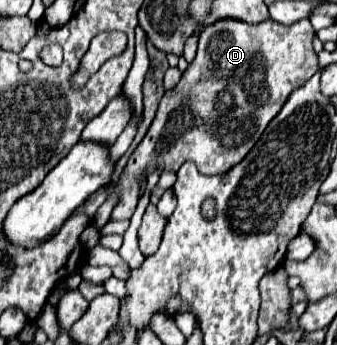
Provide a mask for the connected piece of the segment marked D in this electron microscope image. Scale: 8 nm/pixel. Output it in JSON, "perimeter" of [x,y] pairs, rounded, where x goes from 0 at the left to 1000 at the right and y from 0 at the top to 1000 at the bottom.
{"perimeter":[[[650,55],[614,72],[579,171],[543,206],[537,235],[490,264],[454,362],[395,438],[353,525],[318,536],[323,565],[353,571],[329,635],[395,623],[418,519],[460,490],[525,501],[549,467],[573,467],[602,507],[668,507],[715,472],[798,351],[828,328],[852,275],[947,200],[923,130],[929,96],[917,55],[869,72],[840,72],[816,55],[774,67]]]}

